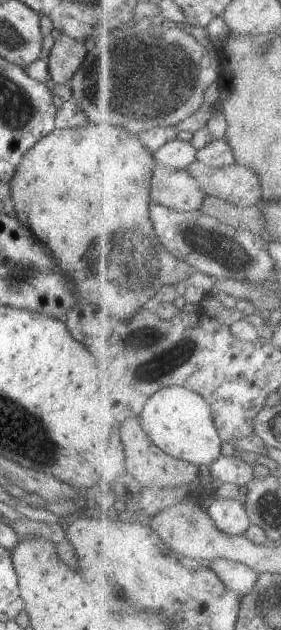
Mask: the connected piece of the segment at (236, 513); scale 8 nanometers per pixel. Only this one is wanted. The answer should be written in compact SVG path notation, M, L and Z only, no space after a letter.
M239 498L213 500L207 507L220 530L226 534L246 535L253 526L246 506Z

